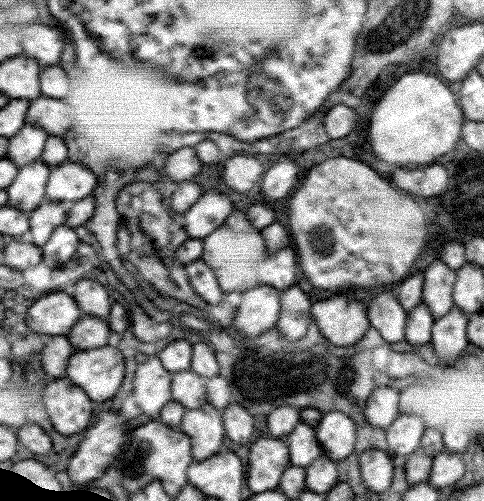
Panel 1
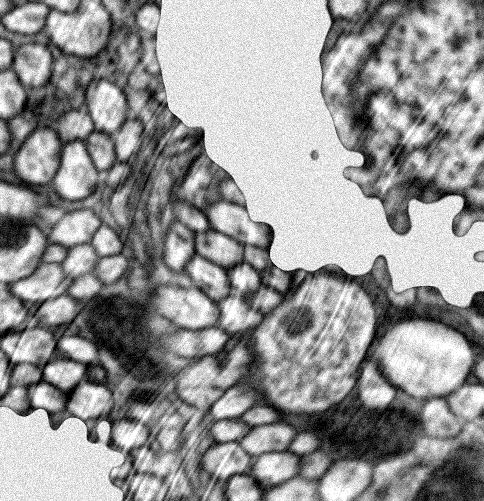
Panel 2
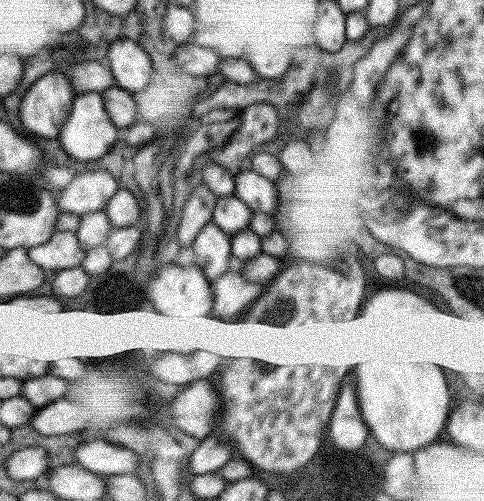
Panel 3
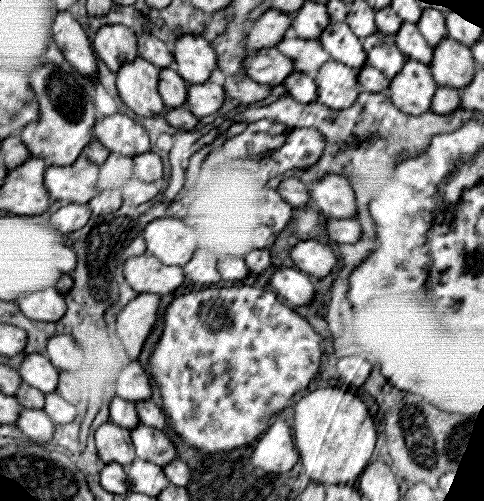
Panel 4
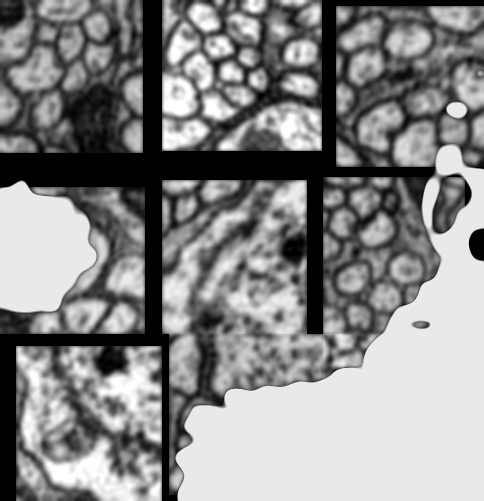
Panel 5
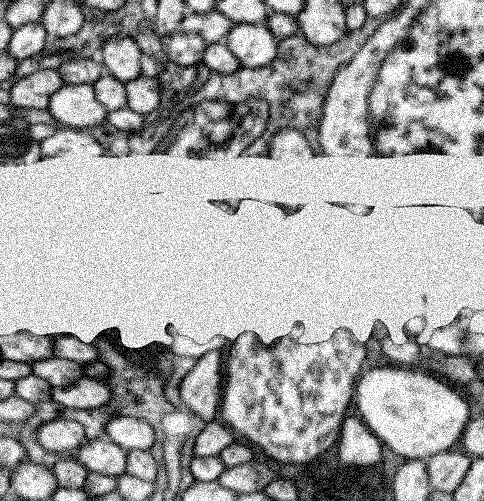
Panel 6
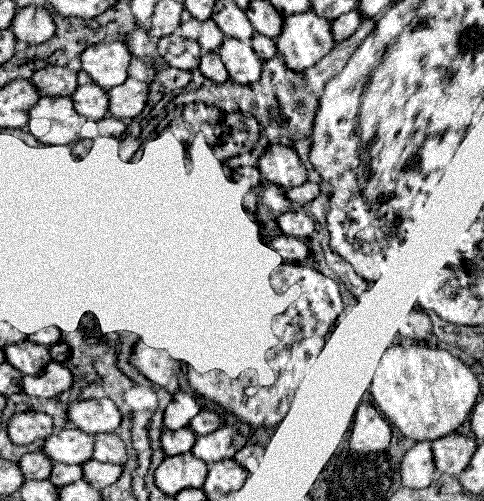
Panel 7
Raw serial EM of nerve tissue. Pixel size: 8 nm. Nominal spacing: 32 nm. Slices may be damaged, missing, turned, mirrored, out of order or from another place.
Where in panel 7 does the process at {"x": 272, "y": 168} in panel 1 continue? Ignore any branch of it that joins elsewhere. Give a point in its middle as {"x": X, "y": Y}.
{"x": 287, "y": 249}

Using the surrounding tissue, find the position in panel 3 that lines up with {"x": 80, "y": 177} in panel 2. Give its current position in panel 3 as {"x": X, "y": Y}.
{"x": 95, "y": 133}

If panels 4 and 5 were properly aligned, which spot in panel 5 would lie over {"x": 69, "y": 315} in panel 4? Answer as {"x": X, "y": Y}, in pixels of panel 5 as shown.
{"x": 402, "y": 233}

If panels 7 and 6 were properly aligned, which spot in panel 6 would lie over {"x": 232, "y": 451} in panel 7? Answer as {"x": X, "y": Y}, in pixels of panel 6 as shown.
{"x": 257, "y": 485}

